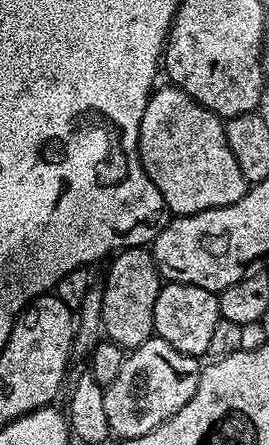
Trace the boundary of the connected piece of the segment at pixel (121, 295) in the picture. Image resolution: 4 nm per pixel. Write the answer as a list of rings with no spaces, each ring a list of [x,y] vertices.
[[[147,246],[125,247],[107,264],[108,276],[104,279],[104,287],[100,291],[102,301],[102,325],[104,335],[118,346],[131,349],[142,345],[154,335],[154,301],[158,301],[158,293],[162,286],[160,270],[156,268],[156,262],[151,250]]]

